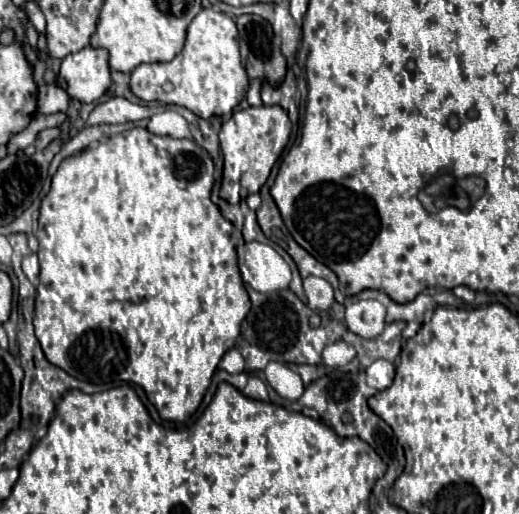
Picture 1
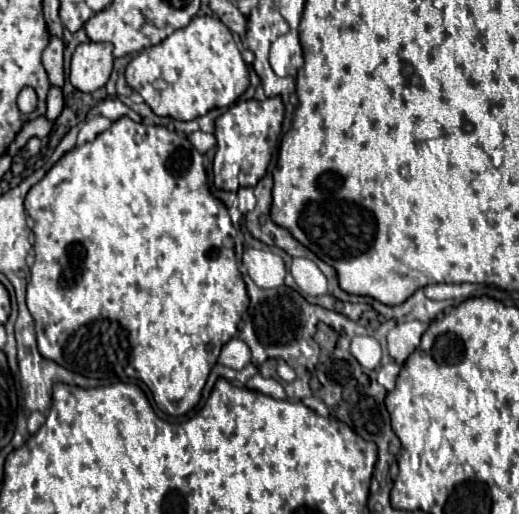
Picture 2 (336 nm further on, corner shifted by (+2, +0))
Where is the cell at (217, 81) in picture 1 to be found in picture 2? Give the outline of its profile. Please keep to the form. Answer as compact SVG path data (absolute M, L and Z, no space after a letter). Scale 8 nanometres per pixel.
M214 15L194 17L192 23L184 29L174 31L160 45L148 47L138 53L126 67L128 85L144 97L150 109L160 117L172 117L178 121L192 121L200 115L206 115L210 109L229 107L248 87L248 67L238 51L238 45L230 29Z

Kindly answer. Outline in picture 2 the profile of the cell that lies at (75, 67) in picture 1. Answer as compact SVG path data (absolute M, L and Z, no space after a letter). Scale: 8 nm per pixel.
M80 43L70 61L70 83L82 93L94 93L106 85L112 73L110 43Z

